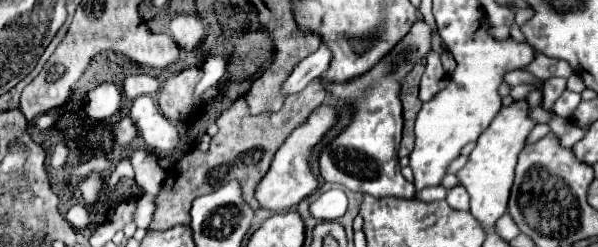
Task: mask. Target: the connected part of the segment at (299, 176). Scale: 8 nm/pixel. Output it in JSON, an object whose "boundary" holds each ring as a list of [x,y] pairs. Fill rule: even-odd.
{"boundary":[[[323,104],[311,114],[311,120],[307,120],[307,124],[303,124],[303,128],[297,128],[285,140],[285,144],[275,154],[275,160],[273,160],[269,172],[257,184],[255,198],[261,204],[261,208],[271,210],[271,212],[281,212],[281,210],[285,212],[285,210],[291,210],[293,206],[297,206],[305,196],[309,196],[317,190],[317,186],[319,186],[317,176],[309,168],[309,152],[331,130],[333,122],[335,122],[335,110],[329,104]]]}

